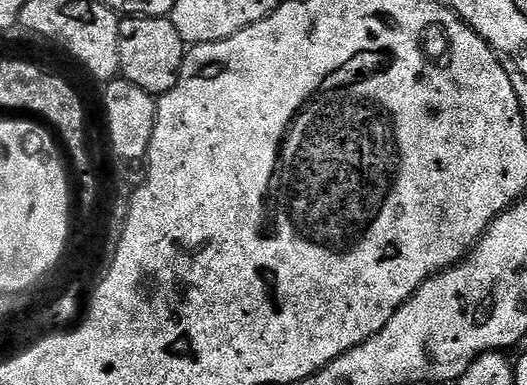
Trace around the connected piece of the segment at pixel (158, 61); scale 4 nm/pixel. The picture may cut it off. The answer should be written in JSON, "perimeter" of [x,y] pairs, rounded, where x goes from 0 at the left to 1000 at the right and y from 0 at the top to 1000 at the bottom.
{"perimeter":[[[237,42],[228,49],[228,60],[228,200],[239,203],[249,218],[271,229],[271,239],[292,249],[324,239],[324,229],[332,229],[332,208],[340,208],[340,187],[355,127],[355,114],[340,94],[326,44]]]}

